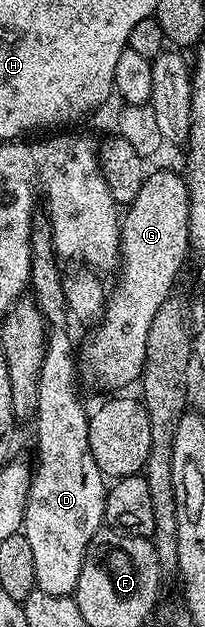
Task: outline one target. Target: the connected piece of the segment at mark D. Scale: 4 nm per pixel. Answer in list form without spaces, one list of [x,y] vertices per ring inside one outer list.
[[[43,214],[31,221],[29,288],[32,293],[35,291],[33,299],[47,323],[47,349],[41,362],[39,401],[33,421],[35,460],[21,531],[29,538],[29,546],[33,546],[36,589],[45,594],[69,596],[74,593],[77,578],[81,578],[87,543],[104,527],[108,485],[89,450],[89,408],[83,405],[79,384],[75,381],[77,352],[71,349],[71,332],[67,329],[69,313],[62,290],[62,271],[55,255],[51,221]]]

